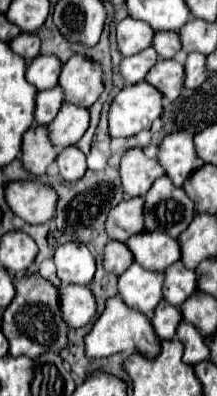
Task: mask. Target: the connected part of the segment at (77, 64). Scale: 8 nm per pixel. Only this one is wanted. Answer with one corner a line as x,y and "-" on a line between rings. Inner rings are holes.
75,54
63,64
59,86
63,88
65,102
89,108
103,92
103,72
97,62

